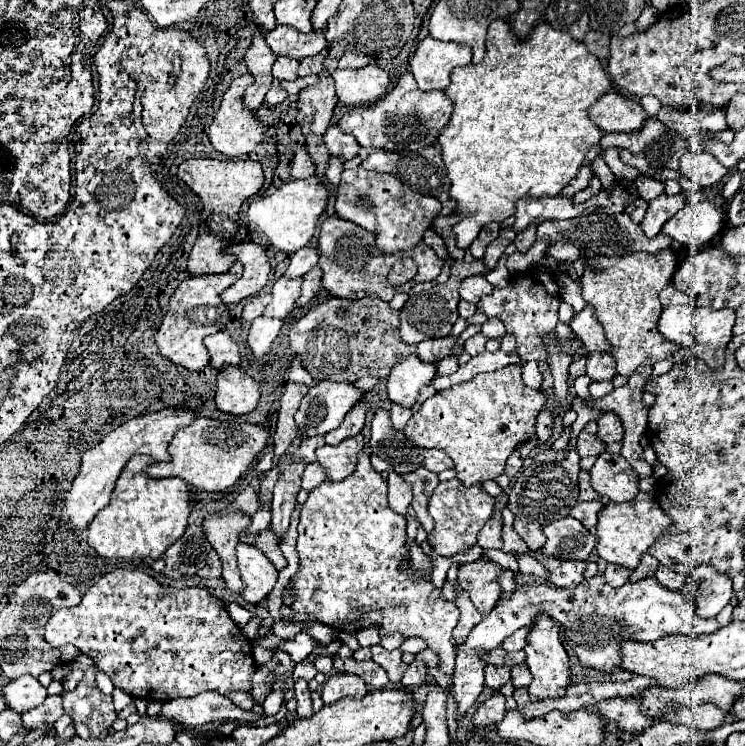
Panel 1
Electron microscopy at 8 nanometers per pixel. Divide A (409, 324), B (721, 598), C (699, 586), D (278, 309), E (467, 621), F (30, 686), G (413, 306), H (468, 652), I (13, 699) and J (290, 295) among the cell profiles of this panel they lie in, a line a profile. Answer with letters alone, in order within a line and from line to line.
A G
B C
D J
E
F I
H

